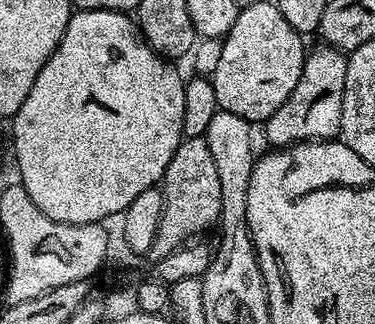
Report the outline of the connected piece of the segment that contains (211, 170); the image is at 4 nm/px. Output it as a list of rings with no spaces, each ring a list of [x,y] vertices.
[[[203,136],[190,137],[180,141],[170,166],[162,181],[164,209],[158,224],[158,234],[152,243],[151,255],[159,258],[178,251],[185,244],[195,241],[211,224],[215,225],[222,210],[222,186],[218,182],[218,169],[214,167],[214,158],[210,146],[206,146]]]

